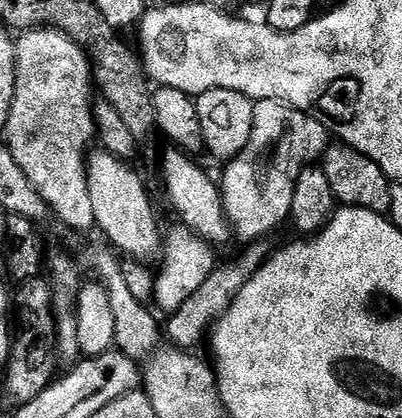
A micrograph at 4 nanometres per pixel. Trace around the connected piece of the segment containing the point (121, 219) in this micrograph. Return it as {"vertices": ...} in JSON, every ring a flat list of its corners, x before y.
{"vertices":[[104,149,94,150,88,156,85,176,91,193,91,209,95,213,96,230,101,230,122,256,129,255,125,257,149,265,153,258,154,262,162,254,163,231,157,228,157,215,145,192,144,181,129,167,132,166,128,162,117,159]]}

